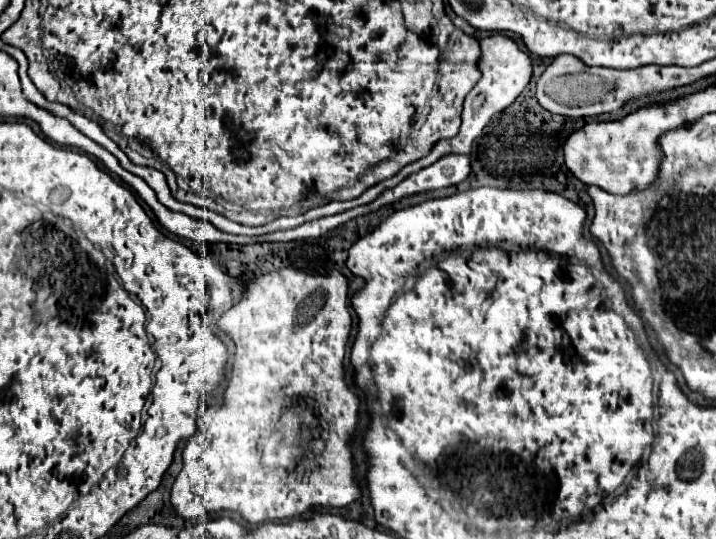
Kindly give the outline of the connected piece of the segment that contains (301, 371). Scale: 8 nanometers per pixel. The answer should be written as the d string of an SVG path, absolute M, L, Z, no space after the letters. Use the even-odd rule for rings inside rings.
M297 269L273 271L247 285L243 299L235 307L231 307L231 313L225 313L219 319L219 325L231 333L237 345L235 363L237 373L243 375L241 381L251 383L249 387L253 387L255 383L255 389L251 393L225 393L223 405L217 409L209 427L189 437L183 451L183 469L175 477L171 489L171 503L177 515L181 515L183 519L205 521L211 513L239 511L241 517L249 523L265 523L297 517L309 507L343 507L345 503L355 501L359 497L359 491L355 489L353 481L351 453L347 441L349 433L357 425L357 397L347 389L343 381L343 355L351 329L351 315L347 311L347 279L337 271L331 271L325 277L309 275ZM301 397L319 407L319 431L311 435L311 441L325 441L323 453L311 451L311 459L315 459L315 471L311 471L311 475L307 475L307 471L295 471L295 467L289 467L291 459L303 457L285 457L287 453L281 447L279 435L279 429L283 427L283 407L289 407L291 401L297 401Z

